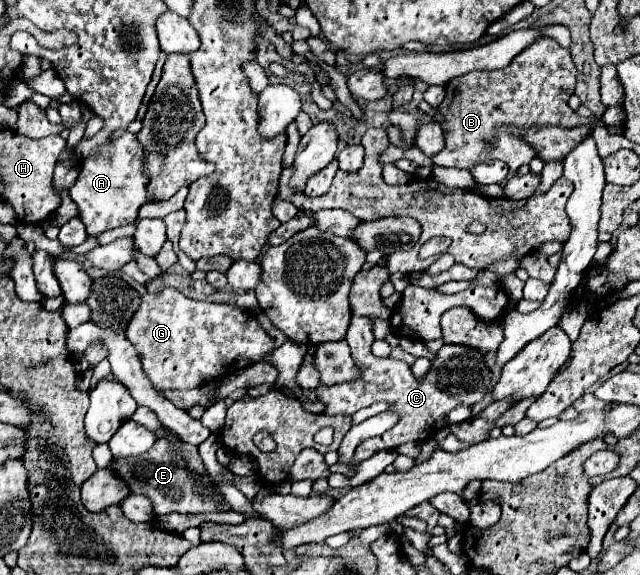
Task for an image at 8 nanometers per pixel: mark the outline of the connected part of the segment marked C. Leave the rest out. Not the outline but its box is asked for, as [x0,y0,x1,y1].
[317,316,491,462]

